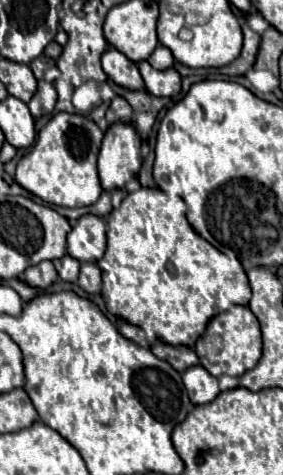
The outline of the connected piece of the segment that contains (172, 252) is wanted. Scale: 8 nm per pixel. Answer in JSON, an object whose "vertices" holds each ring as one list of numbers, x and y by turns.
{"vertices":[[161,189,133,191,123,199,119,209,111,211,107,217,107,251,97,265,103,273,101,295,107,301,107,311,131,325,143,327,143,323,151,323,155,335,173,347,183,345,193,349,195,341,203,335,207,323,215,315,235,305,247,305,251,299,249,279,237,254,230,249,215,249,199,237,185,219,183,199,169,197]]}

